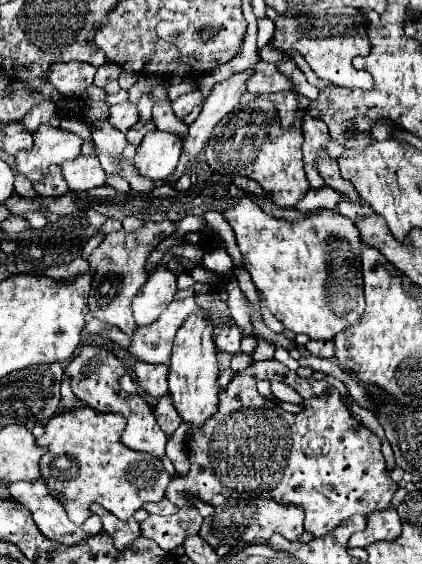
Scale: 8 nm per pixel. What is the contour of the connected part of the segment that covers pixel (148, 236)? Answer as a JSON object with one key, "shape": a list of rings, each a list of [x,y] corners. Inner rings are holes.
{"shape":[[[148,222],[144,228],[140,228],[136,232],[118,230],[118,232],[110,232],[105,236],[102,243],[88,258],[89,267],[92,268],[92,290],[90,290],[88,304],[90,304],[90,312],[96,318],[106,320],[108,324],[112,324],[132,336],[132,332],[136,330],[136,324],[134,324],[134,316],[130,312],[130,304],[132,304],[132,298],[136,296],[136,292],[140,290],[140,286],[148,278],[146,260],[148,260],[150,252],[166,236],[170,236],[174,232],[176,232],[176,226],[172,222],[158,222],[158,224]]]}

